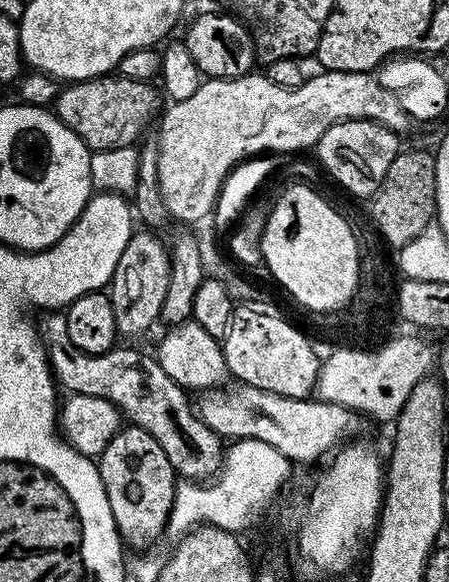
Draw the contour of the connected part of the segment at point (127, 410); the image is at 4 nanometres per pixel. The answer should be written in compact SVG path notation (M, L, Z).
M51 314L46 317L47 332L45 328L45 344L49 349L49 363L52 373L60 385L63 384L68 389L68 393L76 396L100 396L109 402L113 402L116 408L124 417L127 416L132 425L157 438L157 446L165 450L165 458L173 465L176 473L183 478L203 478L211 467L216 467L225 444L220 435L213 431L199 416L198 411L193 407L193 400L190 400L188 389L181 387L165 370L161 370L158 359L154 355L146 356L143 352L138 352L135 348L116 347L110 352L100 356L87 356L73 342L69 342L67 333L67 318L63 314Z

